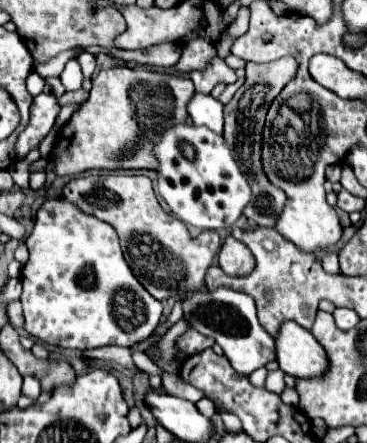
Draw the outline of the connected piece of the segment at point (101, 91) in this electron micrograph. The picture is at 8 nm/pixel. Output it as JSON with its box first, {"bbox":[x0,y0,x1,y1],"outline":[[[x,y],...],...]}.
{"bbox":[53,67,193,177],"outline":[[[113,67],[99,71],[99,75],[93,79],[89,99],[81,103],[81,107],[71,115],[67,125],[61,129],[61,135],[57,137],[53,148],[55,175],[73,177],[89,169],[157,169],[159,161],[153,155],[153,149],[169,127],[187,121],[187,105],[193,93],[193,83],[175,75],[161,75],[131,67]]]}

